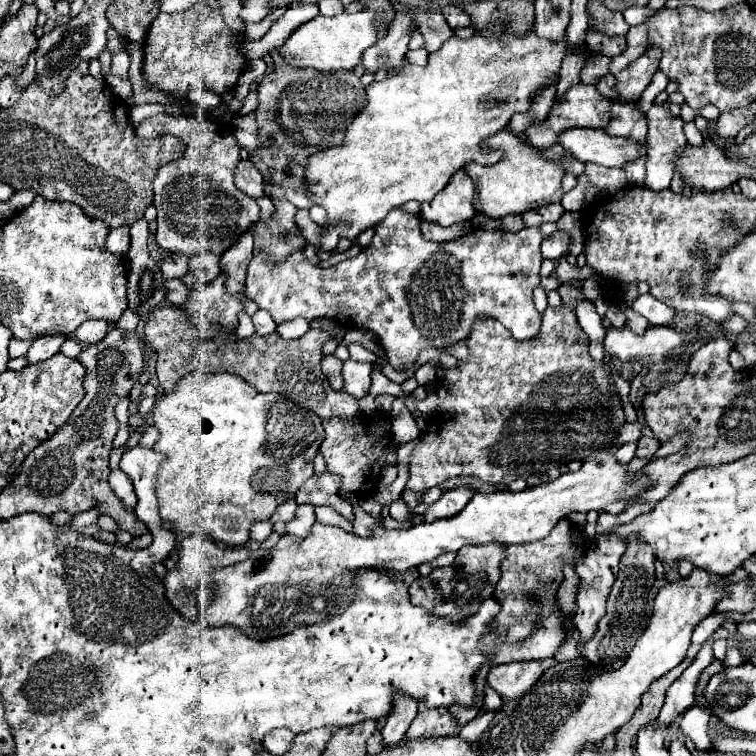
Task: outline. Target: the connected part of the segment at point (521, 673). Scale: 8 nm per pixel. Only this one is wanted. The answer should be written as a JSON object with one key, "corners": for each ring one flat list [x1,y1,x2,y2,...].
{"corners":[[554,658,548,660,530,660,530,662,512,662,512,664,502,664,494,666,488,672,488,686,494,688,500,696,520,702,526,692,538,682,542,672,546,668,552,668,556,664]]}

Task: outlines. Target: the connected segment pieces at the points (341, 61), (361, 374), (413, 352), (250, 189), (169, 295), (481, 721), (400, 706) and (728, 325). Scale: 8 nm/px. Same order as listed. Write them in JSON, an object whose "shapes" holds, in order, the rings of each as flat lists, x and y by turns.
{"shapes":[[[362,10,356,14,342,12,332,18,316,16,294,30,294,34,290,34,290,38,278,48,278,52,296,68,314,68,318,72,336,72,340,68,354,70,360,64,362,52,378,40,378,30,372,18,372,10]],[[346,360,342,368,344,378,344,390,352,394,356,400,364,398,368,394,371,385,372,366,368,362,354,362]],[[396,208,376,226,376,234,368,248,364,248,356,258,330,268,311,265,300,250,292,252,280,264,270,264,262,254,254,254,248,266,244,294,258,308,268,310,276,324,294,318,304,318,308,322,330,318,350,328,370,330,386,350,388,362,398,372,406,372,414,368,420,350,442,350,454,342,466,340,472,322,482,314,502,322,516,340,534,338,540,332,542,318,532,302,532,290,540,284,540,264,544,260,540,252,542,240,544,236,540,228,524,228,516,234,506,230,472,230,458,240,438,244,422,238,420,220,416,216]],[[242,160,236,168,236,174,234,174,234,180,236,180,236,186,248,194,250,198,262,198,264,196,264,182,262,182,262,176,260,172,254,168,254,164,250,160]],[[166,280,164,286,166,286,166,300,170,304,180,306,180,304,184,304,188,300,188,292,190,290,180,280]],[[484,712,484,714,478,714,474,720,470,720,466,726,462,726,460,730,460,738,468,740,468,742,476,742,482,732,488,728,488,724,492,722,494,718,494,712]],[[398,694,398,698,394,700,394,708,390,712,390,718,386,720,386,726,382,728,382,740,386,746,396,746,398,742,404,740,406,730,410,728,412,720,416,718,418,712,418,704,416,700]],[[733,314,726,320,723,326,733,334,740,334,745,330,747,322,739,315]]]}

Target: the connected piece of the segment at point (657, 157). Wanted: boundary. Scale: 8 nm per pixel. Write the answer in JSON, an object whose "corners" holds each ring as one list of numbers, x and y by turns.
{"corners":[[656,104,646,113,646,120,648,120,648,138,646,138,646,182,644,186,648,190,666,190,670,188,670,182,672,182,676,150,680,150,686,144,686,136,682,130,684,122,680,116,672,116,668,108]]}

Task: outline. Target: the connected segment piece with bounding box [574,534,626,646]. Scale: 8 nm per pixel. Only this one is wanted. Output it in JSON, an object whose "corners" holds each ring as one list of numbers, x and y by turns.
{"corners":[[602,534,596,538,596,544,584,554,584,558,576,566,576,572,580,576,580,590,578,590,578,614,576,614,574,622,580,632,580,646,582,646,582,642,590,640,596,634,598,620,604,614,606,598,608,598,610,588,618,576,618,562,620,562,620,556,624,554,624,550,626,550,626,546,622,544,620,538]]}

